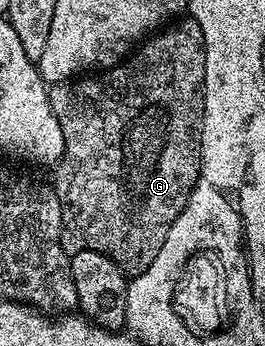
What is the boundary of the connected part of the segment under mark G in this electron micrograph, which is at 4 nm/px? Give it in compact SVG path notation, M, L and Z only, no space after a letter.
M190 16L181 17L172 25L143 39L139 49L119 66L93 73L91 76L77 76L69 81L48 86L50 108L58 120L58 128L62 128L62 140L64 141L64 154L54 166L54 171L56 170L54 189L62 208L60 242L64 246L64 251L70 256L83 250L102 252L102 256L110 256L110 260L114 260L114 264L118 264L118 268L126 276L141 274L154 260L154 256L158 256L158 248L162 248L162 240L166 240L166 232L170 232L170 224L174 224L174 220L178 220L200 175L200 119L204 92L202 28L198 28L198 24Z

